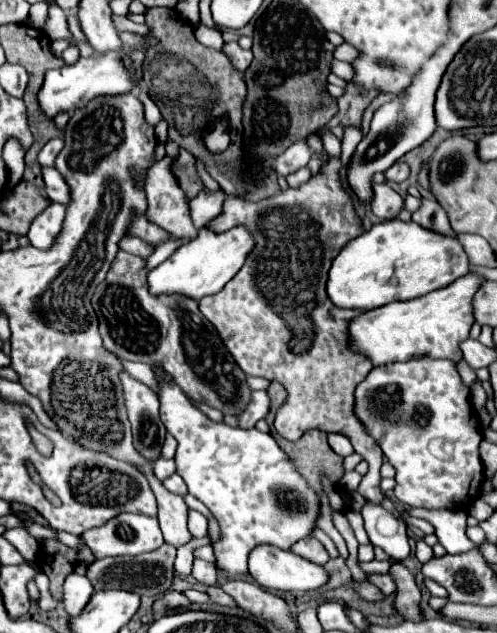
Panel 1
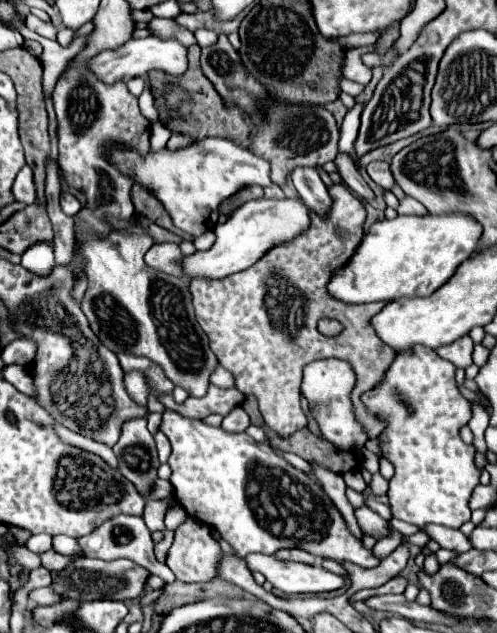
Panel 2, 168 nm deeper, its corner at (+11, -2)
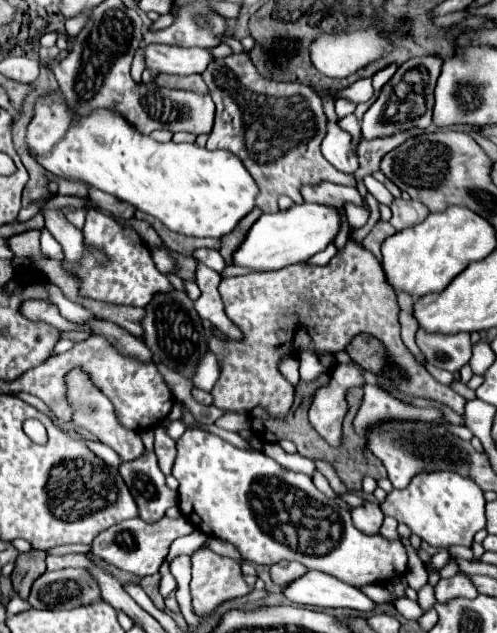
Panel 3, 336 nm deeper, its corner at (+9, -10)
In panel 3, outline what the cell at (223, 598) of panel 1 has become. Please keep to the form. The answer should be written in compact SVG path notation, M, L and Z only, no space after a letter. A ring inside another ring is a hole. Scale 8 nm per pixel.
M164 516L160 522L154 522L154 524L148 524L140 518L132 518L132 520L124 520L120 524L114 524L108 530L102 530L92 542L92 554L96 554L104 562L108 562L120 570L126 570L126 572L142 578L142 576L156 574L168 556L170 544L178 536L186 536L192 532L194 532L194 526L190 526L190 522L186 522L186 518Z

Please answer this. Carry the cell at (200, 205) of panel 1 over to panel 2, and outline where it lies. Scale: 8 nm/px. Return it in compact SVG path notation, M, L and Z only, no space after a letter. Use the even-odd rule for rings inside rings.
M206 138L178 152L170 152L166 148L158 154L148 154L146 158L138 156L136 152L118 148L114 148L108 156L116 166L120 166L122 172L132 174L136 182L148 186L170 212L174 226L178 226L186 234L192 234L194 238L204 234L204 224L214 226L218 222L218 208L224 198L250 184L272 184L268 160L224 138Z

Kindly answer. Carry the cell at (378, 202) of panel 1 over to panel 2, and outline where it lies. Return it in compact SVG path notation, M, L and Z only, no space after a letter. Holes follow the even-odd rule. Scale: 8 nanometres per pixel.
M338 154L338 156L336 156L336 164L338 164L338 170L340 170L342 180L348 184L348 188L350 188L352 192L358 194L358 198L362 198L362 200L372 200L372 198L376 198L374 190L366 184L366 180L364 180L362 174L358 172L358 168L354 166L354 162L352 162L350 156Z

